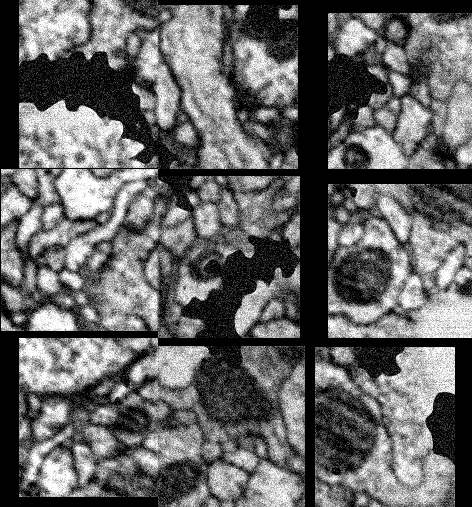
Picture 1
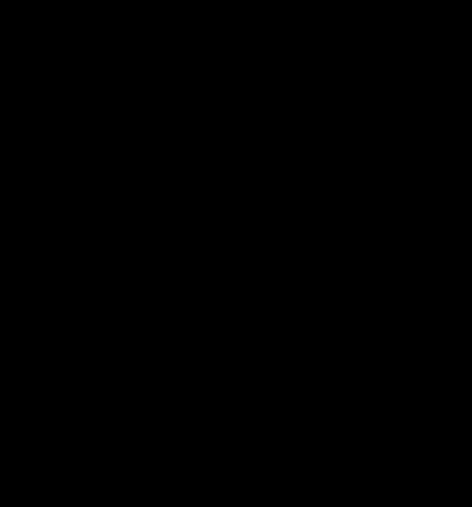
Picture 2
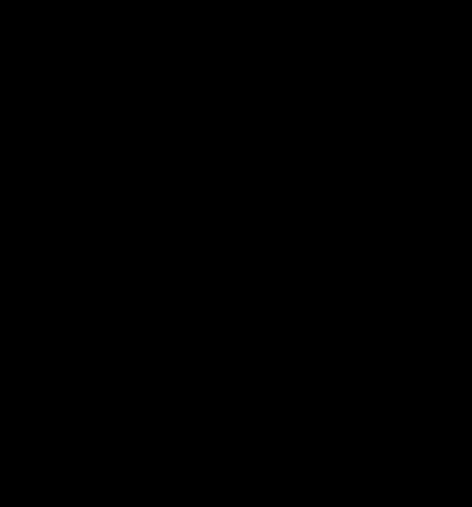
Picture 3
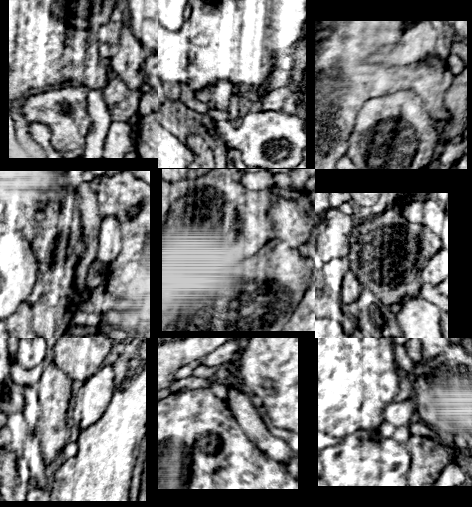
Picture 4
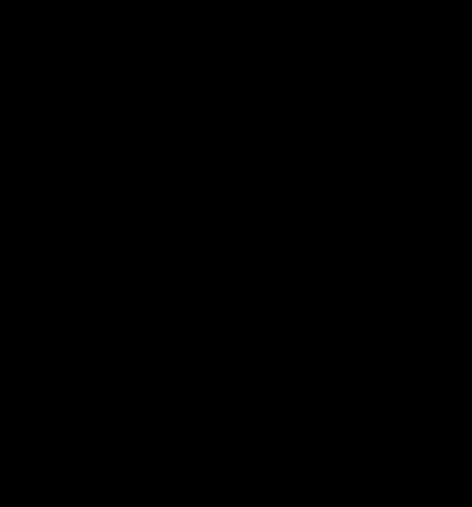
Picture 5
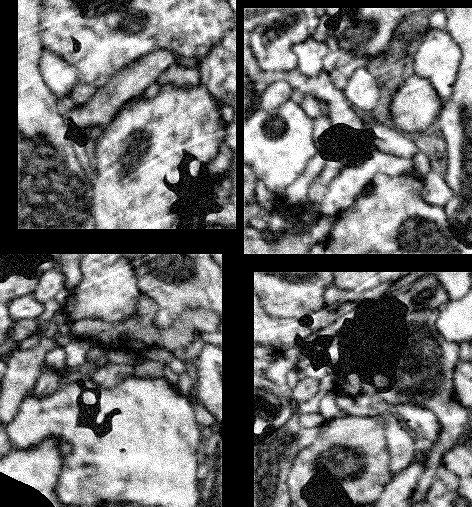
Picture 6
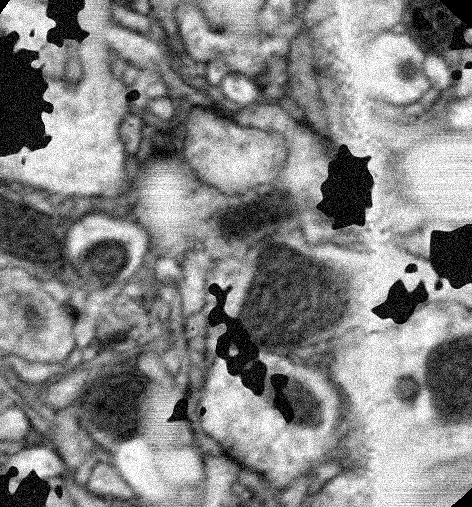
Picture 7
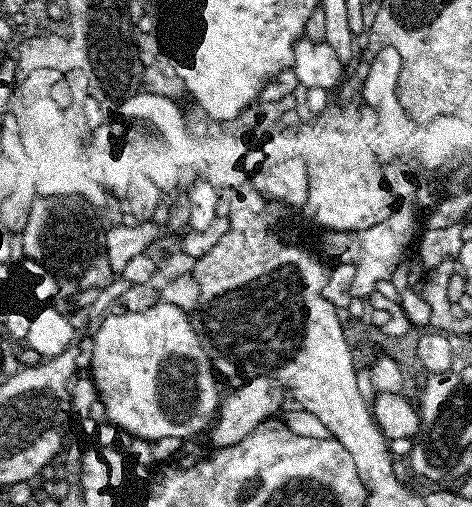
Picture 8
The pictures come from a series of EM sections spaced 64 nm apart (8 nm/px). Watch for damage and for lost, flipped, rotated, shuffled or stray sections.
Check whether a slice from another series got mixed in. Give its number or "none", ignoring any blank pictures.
none

